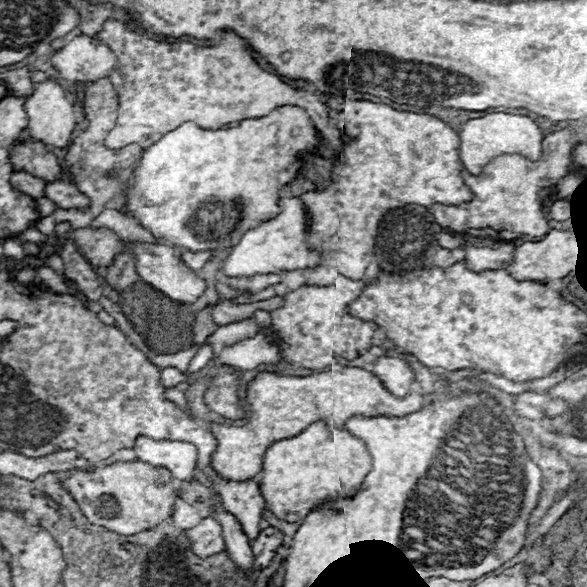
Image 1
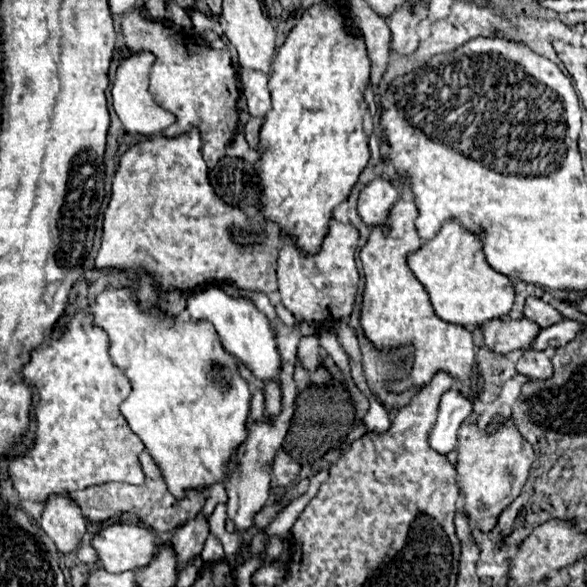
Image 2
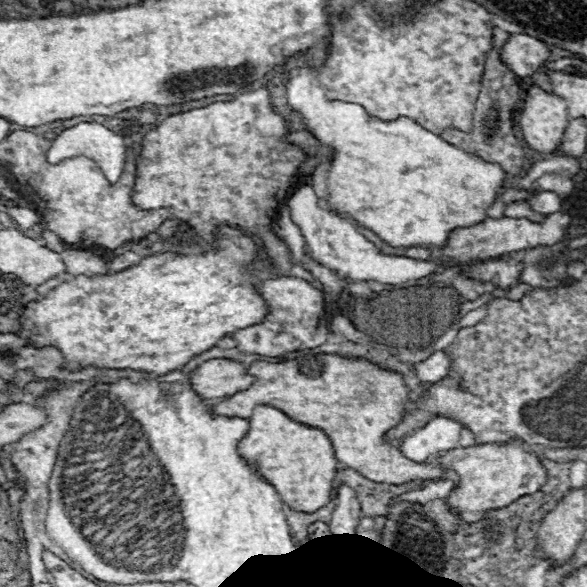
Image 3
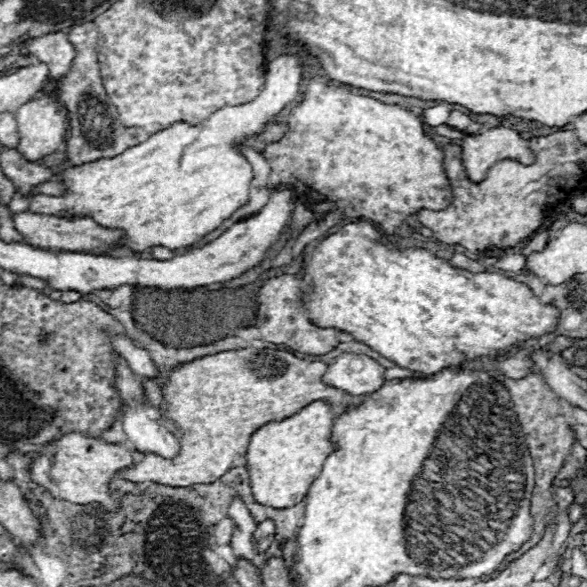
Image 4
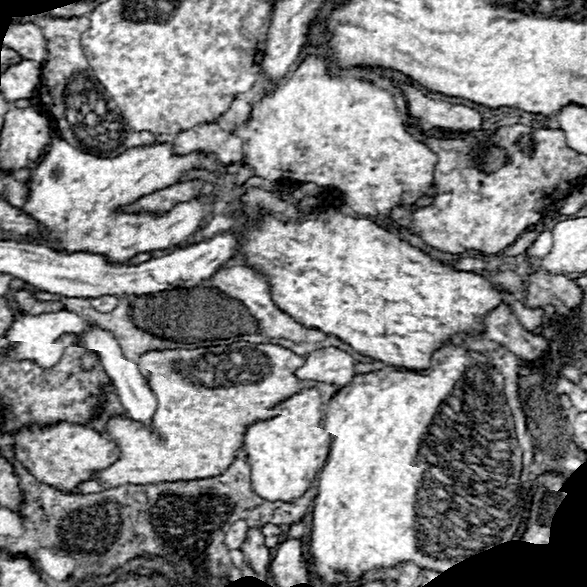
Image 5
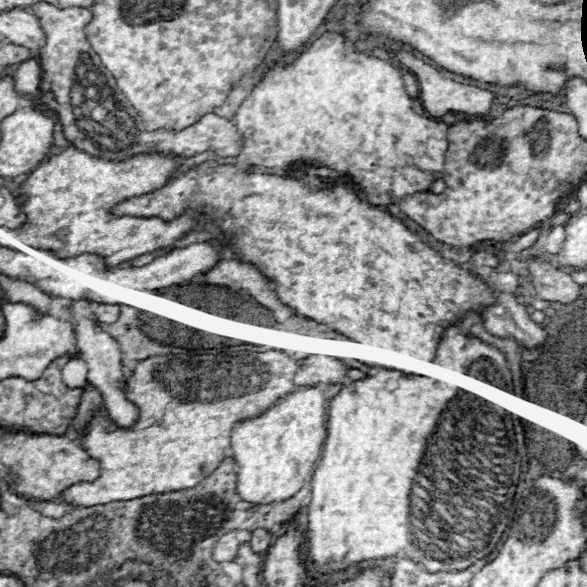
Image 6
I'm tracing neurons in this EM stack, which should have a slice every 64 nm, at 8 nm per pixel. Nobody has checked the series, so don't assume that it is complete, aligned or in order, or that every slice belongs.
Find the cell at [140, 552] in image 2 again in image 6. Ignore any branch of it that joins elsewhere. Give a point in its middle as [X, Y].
[26, 138]

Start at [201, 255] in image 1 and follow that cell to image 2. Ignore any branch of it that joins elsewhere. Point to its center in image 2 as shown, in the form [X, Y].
[258, 410]

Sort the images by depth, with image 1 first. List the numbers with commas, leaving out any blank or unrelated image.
1, 2, 3, 4, 5, 6

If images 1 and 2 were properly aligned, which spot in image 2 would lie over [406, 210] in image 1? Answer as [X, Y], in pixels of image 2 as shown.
[212, 184]

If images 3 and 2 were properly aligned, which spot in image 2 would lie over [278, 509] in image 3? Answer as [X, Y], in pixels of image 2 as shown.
[508, 270]

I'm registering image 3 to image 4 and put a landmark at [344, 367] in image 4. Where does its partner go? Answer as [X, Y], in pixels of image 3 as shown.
[242, 367]

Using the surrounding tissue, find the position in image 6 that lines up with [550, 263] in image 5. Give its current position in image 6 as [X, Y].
[558, 260]

